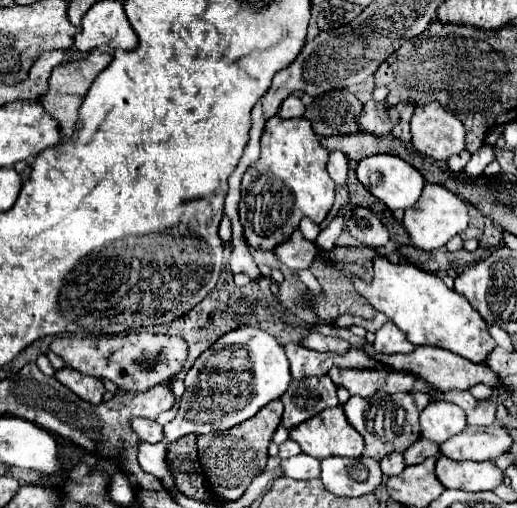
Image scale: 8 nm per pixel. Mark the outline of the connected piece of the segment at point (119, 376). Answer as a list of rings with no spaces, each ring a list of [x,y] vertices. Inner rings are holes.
[[[135,332],[121,338],[55,338],[51,350],[59,354],[65,364],[81,374],[107,378],[117,384],[119,390],[145,392],[157,384],[173,380],[185,366],[189,346],[181,336]]]

